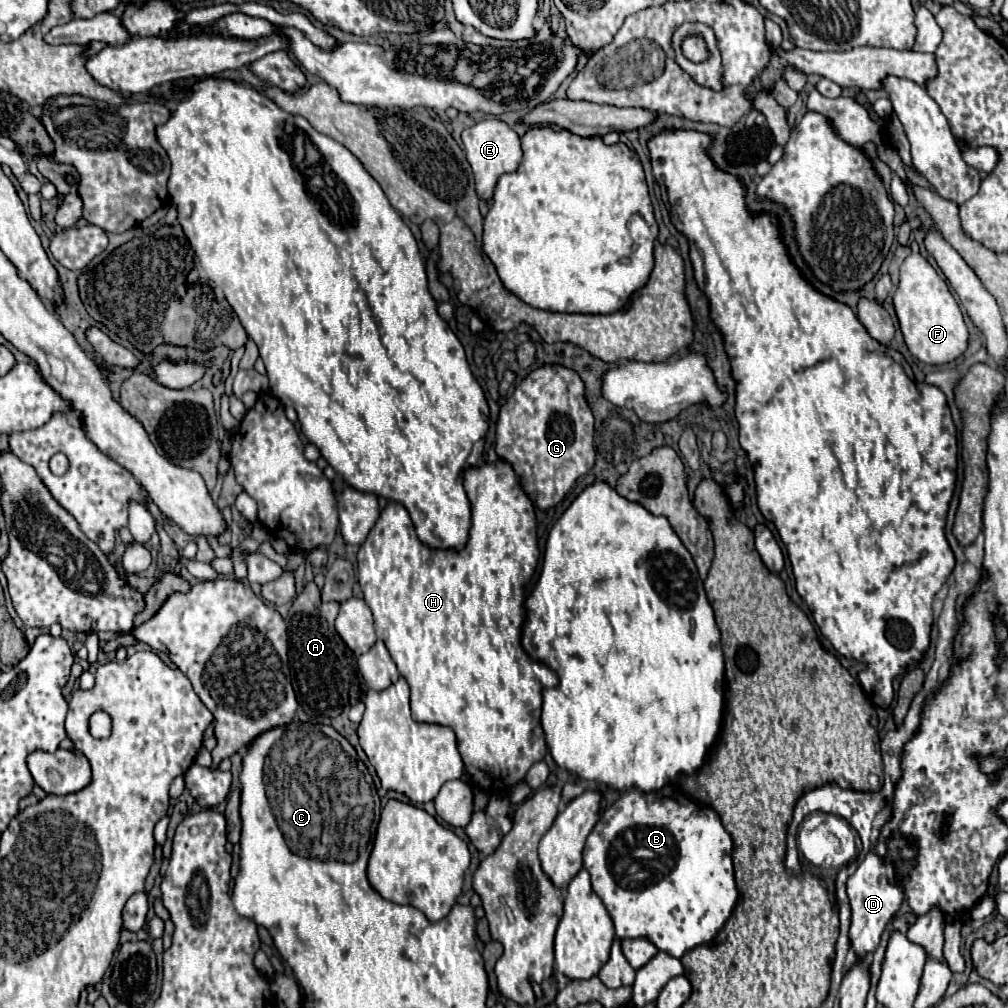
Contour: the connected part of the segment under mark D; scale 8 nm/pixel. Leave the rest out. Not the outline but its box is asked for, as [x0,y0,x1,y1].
[848,840,914,960]

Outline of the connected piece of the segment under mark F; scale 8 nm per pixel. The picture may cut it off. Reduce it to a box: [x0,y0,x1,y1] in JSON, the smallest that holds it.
[894,241,968,366]

